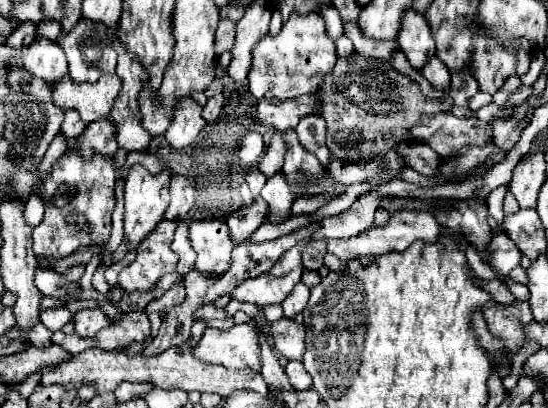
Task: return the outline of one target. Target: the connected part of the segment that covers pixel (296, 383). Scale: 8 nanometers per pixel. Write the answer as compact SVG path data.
M289 361L287 367L285 367L285 373L289 375L289 383L295 389L311 389L313 387L311 375L305 371L305 367L303 367L301 361Z

